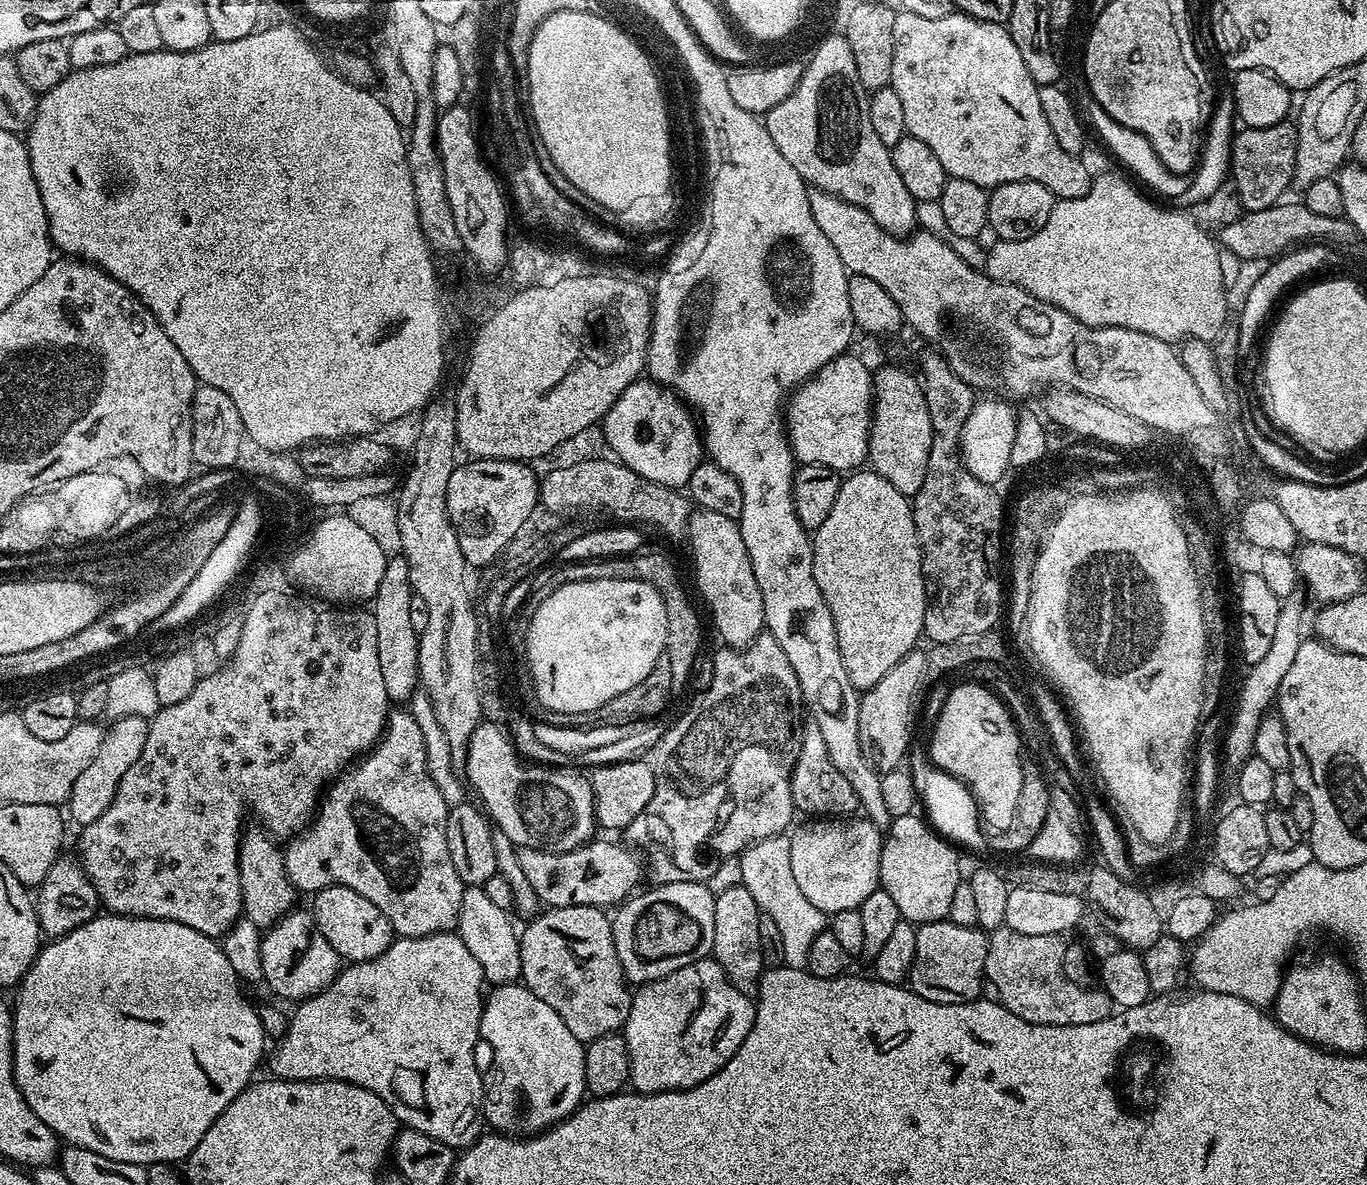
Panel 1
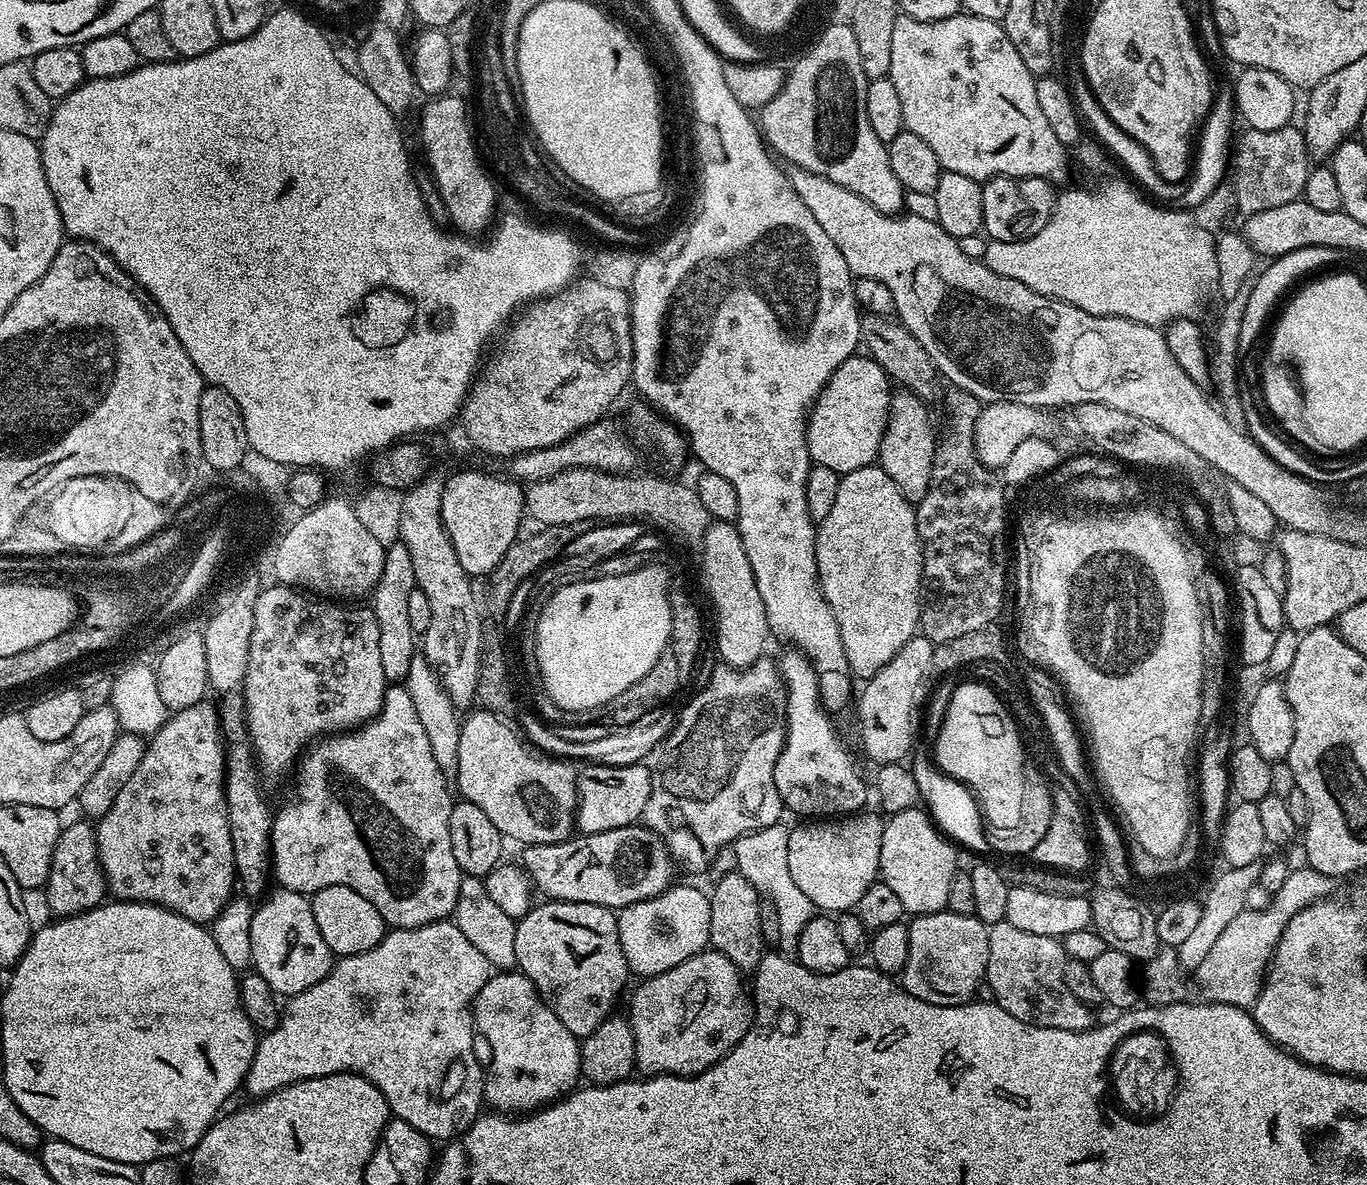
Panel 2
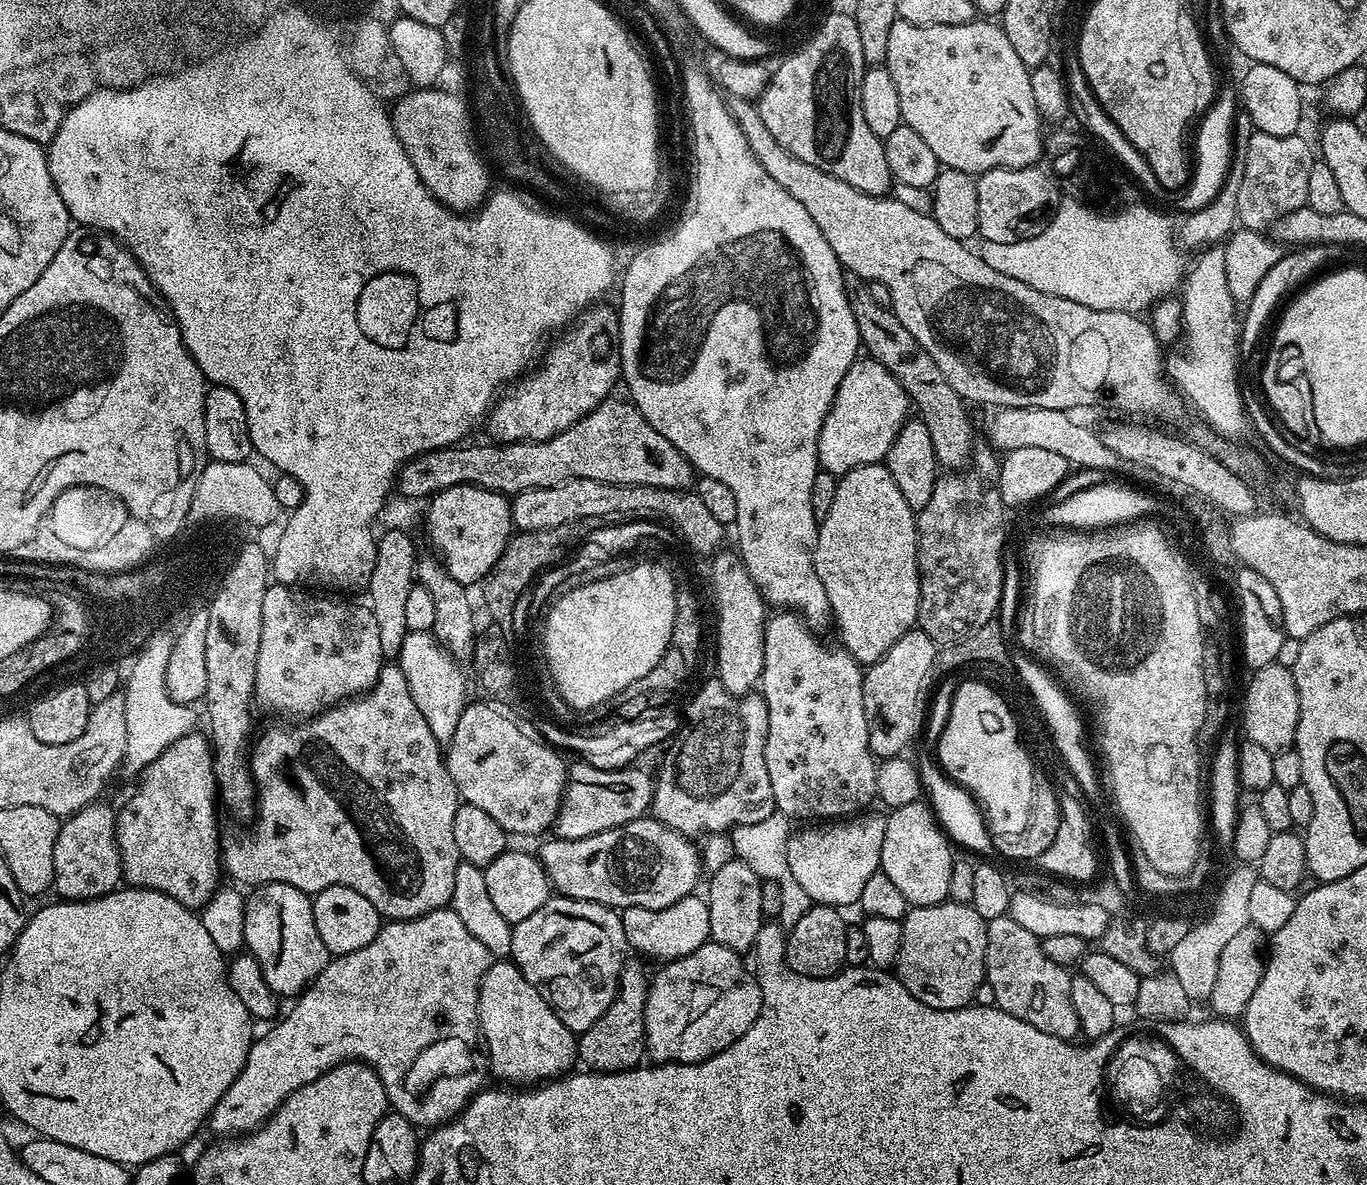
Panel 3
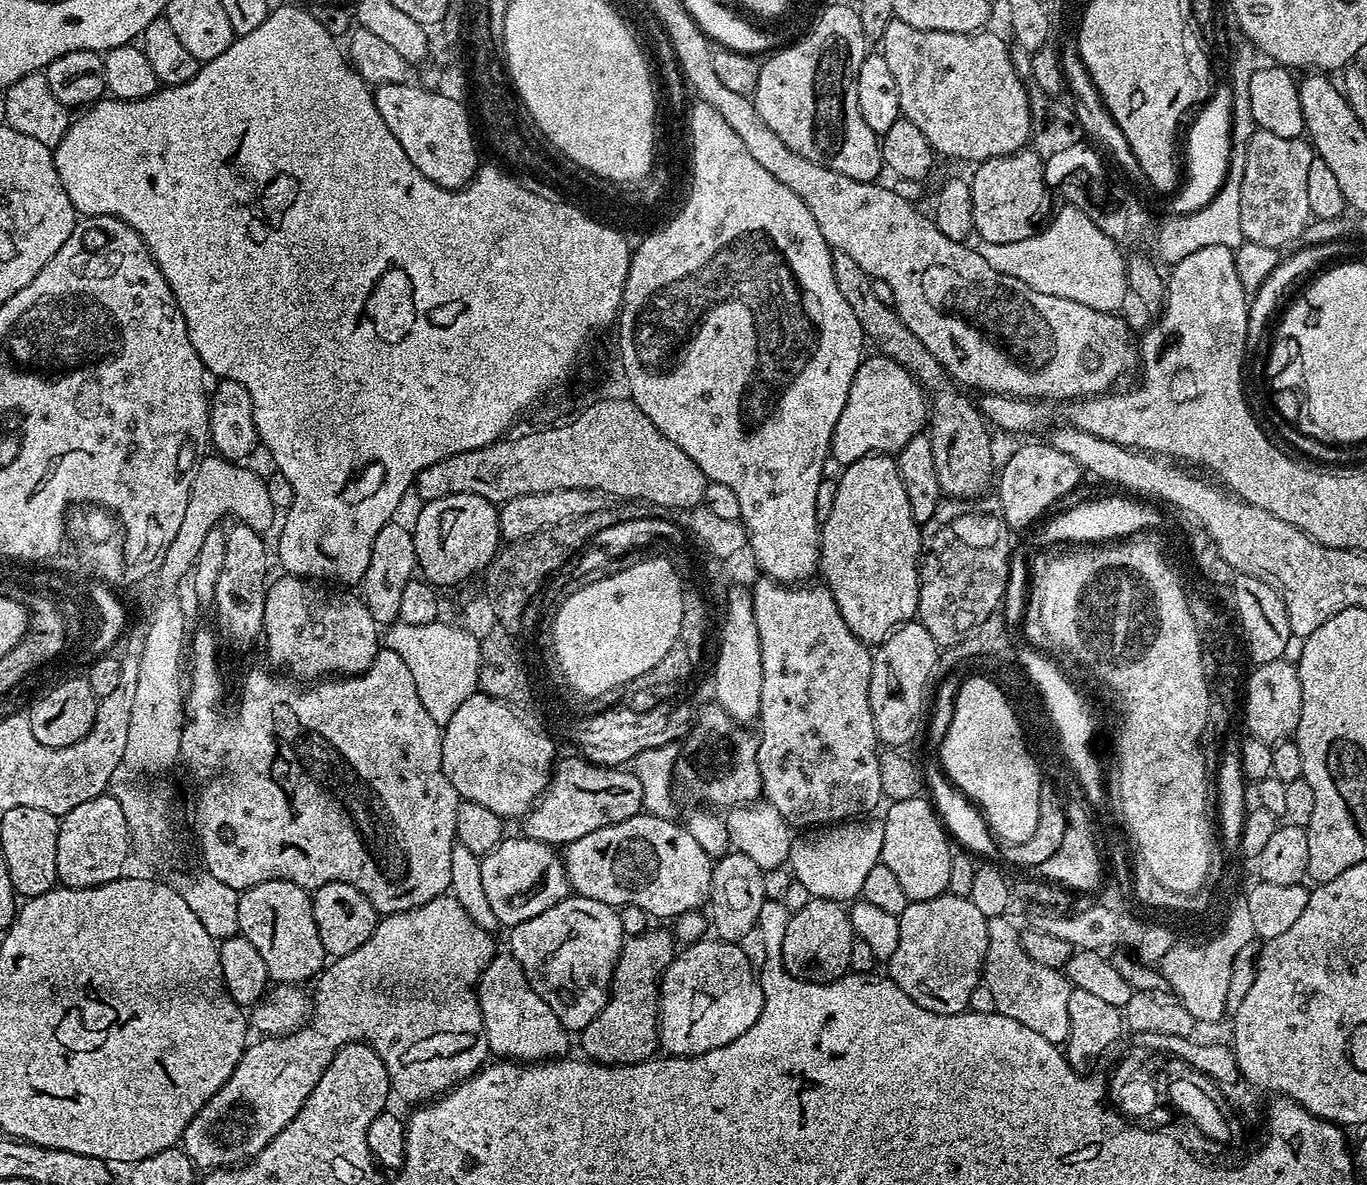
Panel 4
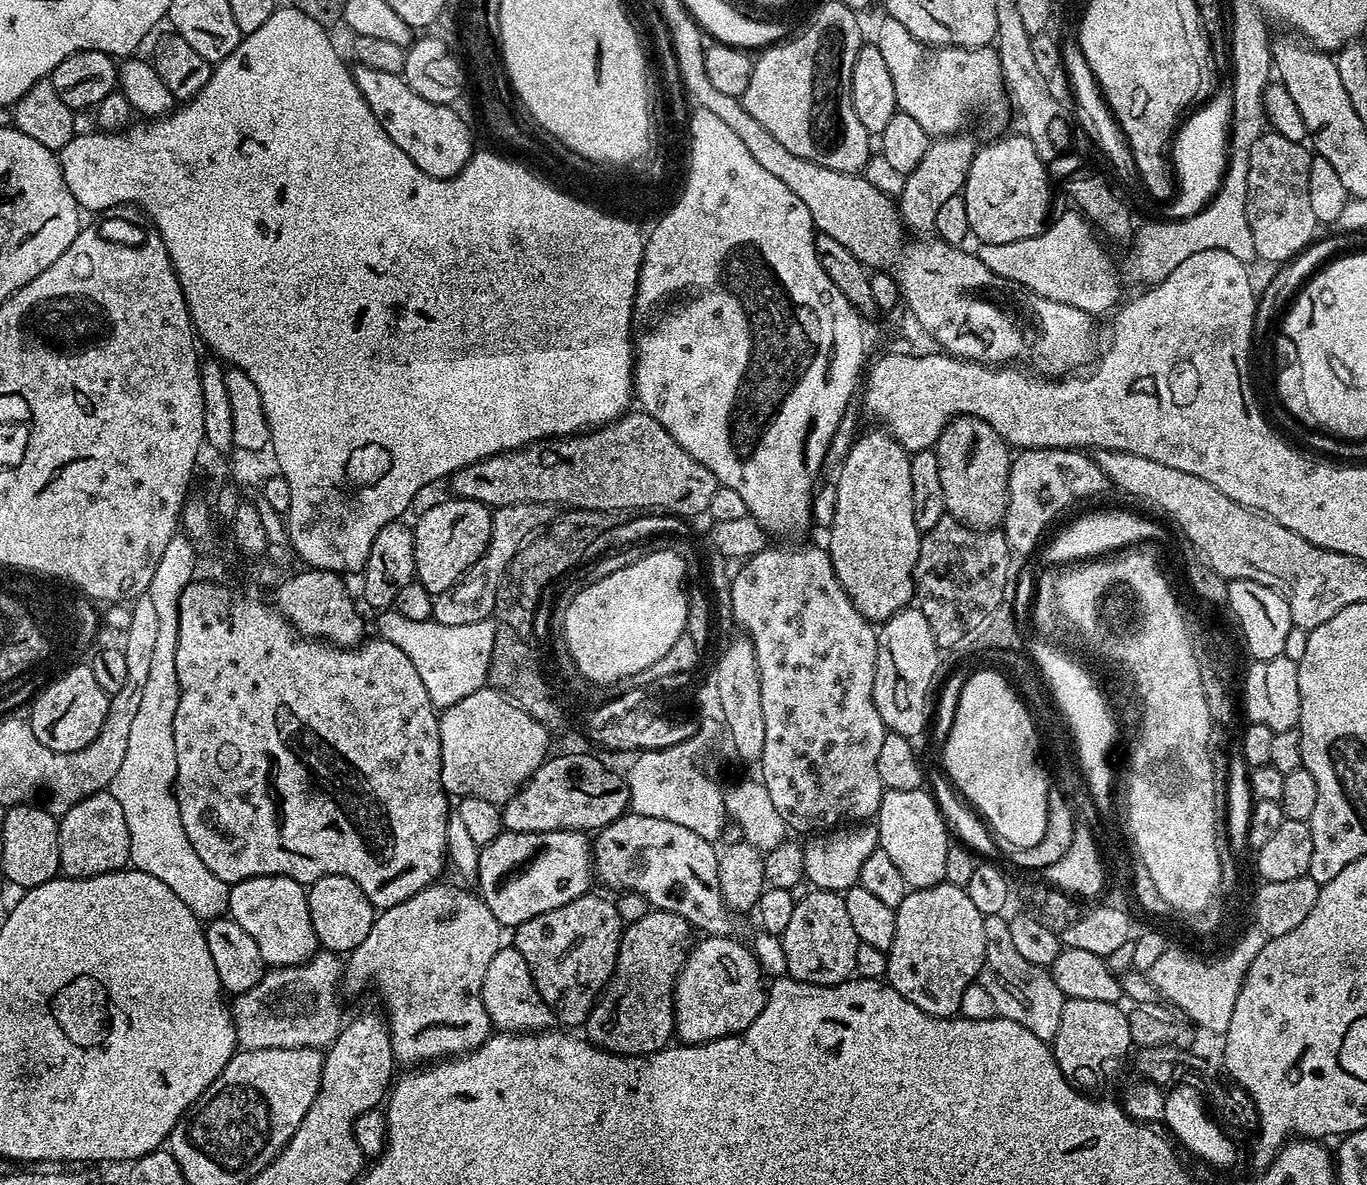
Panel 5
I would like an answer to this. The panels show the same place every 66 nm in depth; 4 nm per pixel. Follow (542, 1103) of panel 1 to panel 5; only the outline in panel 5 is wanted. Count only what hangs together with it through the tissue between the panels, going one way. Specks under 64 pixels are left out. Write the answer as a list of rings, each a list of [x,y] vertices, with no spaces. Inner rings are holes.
[[[502,946],[498,954],[494,954],[490,967],[486,969],[486,978],[482,978],[482,1002],[486,1006],[486,1014],[492,1020],[493,1029],[501,1032],[542,1032],[557,1023],[555,1014],[550,1010],[550,1006],[546,1006],[534,986],[530,966],[526,966],[526,958],[518,954],[515,946]]]

